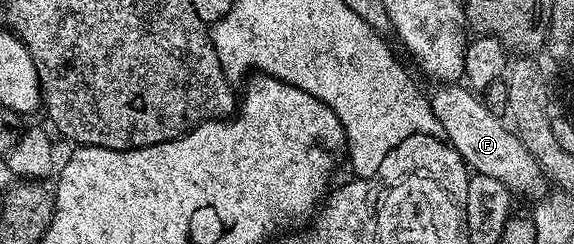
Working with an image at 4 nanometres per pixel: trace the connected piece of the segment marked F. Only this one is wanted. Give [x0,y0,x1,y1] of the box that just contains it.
[430,83,546,196]

